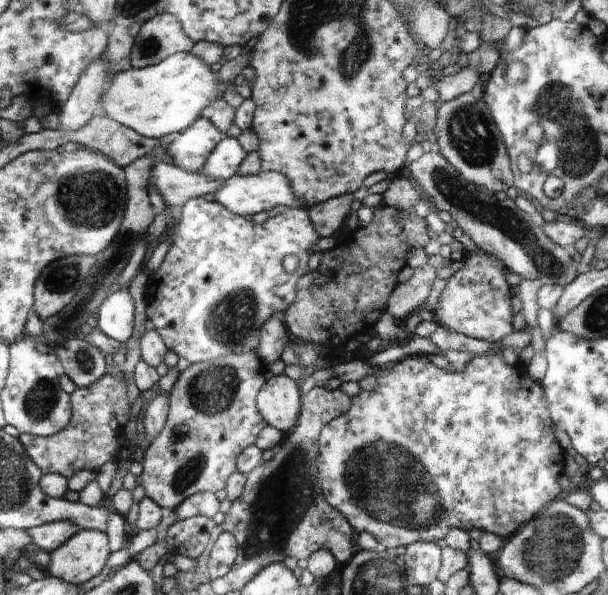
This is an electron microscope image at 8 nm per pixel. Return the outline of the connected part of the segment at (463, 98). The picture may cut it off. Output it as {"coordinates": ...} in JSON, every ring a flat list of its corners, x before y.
{"coordinates":[[469,91,451,101,443,102,437,109,433,137,435,149,468,182,473,182,477,187,486,187,491,195,514,186,506,145,484,96,475,98]]}

